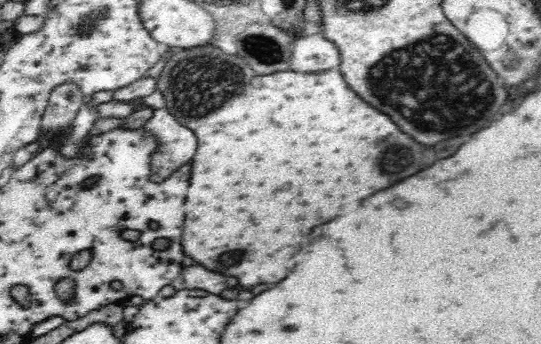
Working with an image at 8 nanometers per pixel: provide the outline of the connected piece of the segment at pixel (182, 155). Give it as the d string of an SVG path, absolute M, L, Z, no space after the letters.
M158 112L150 118L145 127L156 131L161 139L165 139L165 149L153 159L151 182L162 183L170 175L170 167L178 167L178 163L186 163L192 159L198 149L198 137L192 129L186 129L175 118L172 112Z

